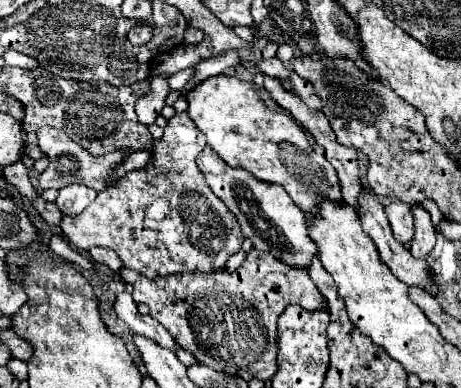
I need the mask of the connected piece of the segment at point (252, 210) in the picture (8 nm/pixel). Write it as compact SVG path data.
M205 148L197 156L197 164L213 194L219 196L235 214L243 236L253 242L255 250L271 252L275 258L291 266L307 268L311 264L311 258L317 254L317 246L307 234L305 214L295 206L287 192L283 192L283 188L275 184L263 184L261 180L255 180L247 170L223 164L219 154L215 154L211 148Z

